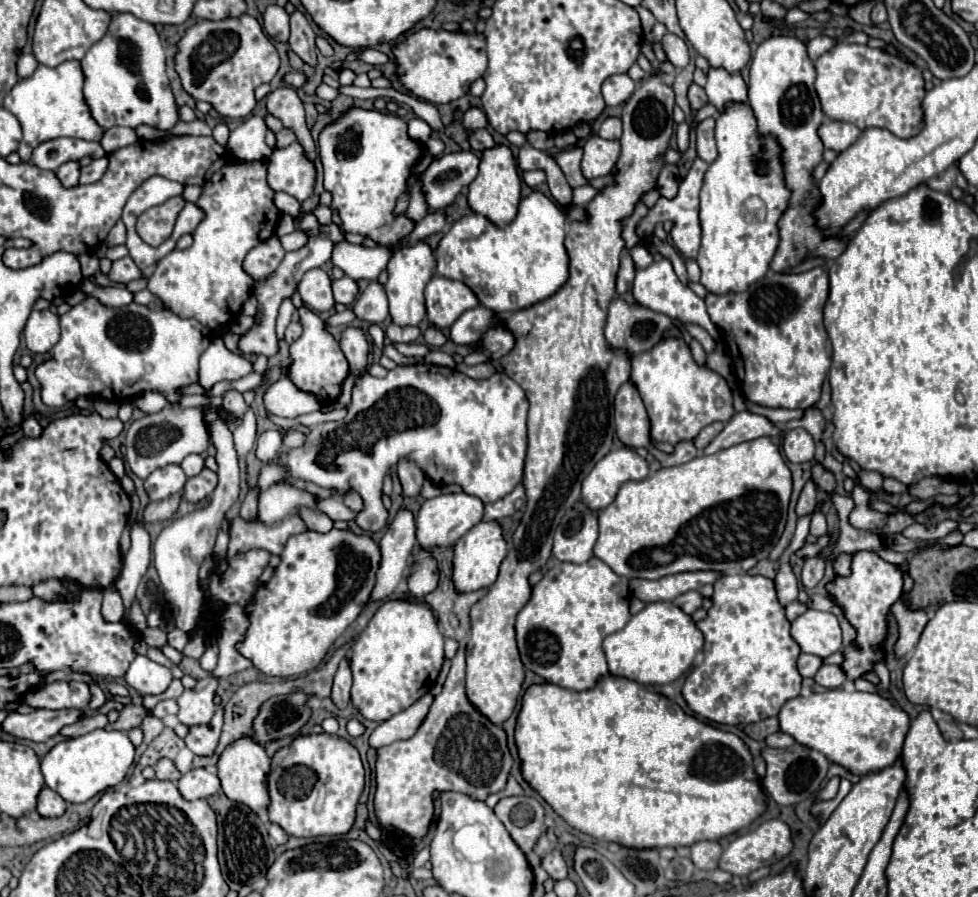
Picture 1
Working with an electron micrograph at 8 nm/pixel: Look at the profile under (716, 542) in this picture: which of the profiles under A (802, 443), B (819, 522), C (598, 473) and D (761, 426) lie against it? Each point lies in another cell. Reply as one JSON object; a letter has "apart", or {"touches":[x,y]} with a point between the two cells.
{"A":{"touches":[782,452]},"B":"apart","C":{"touches":[619,489]},"D":{"touches":[739,442]}}

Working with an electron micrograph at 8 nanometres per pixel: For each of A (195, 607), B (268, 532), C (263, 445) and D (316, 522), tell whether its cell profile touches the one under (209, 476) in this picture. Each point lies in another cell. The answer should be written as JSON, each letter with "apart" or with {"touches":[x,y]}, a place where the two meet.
{"A":{"touches":[215,485]},"B":"apart","C":"apart","D":"apart"}

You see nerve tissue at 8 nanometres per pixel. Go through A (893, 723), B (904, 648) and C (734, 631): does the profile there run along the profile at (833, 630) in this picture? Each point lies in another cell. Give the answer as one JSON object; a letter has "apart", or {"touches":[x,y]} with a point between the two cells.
{"A":"apart","B":"apart","C":{"touches":[793,638]}}

